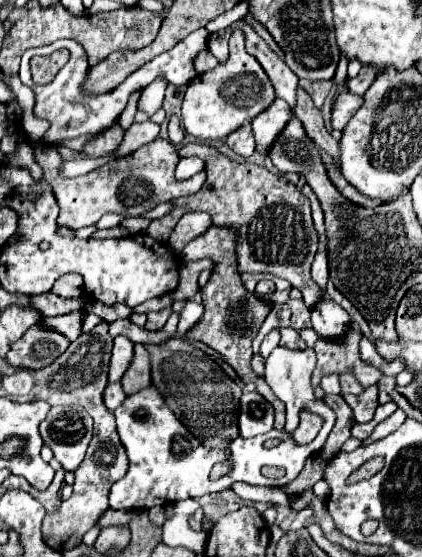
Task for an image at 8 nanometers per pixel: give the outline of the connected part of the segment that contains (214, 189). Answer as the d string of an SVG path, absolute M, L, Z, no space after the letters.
M187 144L179 148L179 156L199 156L205 160L207 182L203 184L201 192L175 200L177 210L167 214L165 218L153 220L149 224L149 236L167 242L171 230L179 222L185 212L201 210L211 214L215 226L233 226L239 230L237 242L237 258L239 258L239 272L267 272L291 282L303 292L303 302L311 310L317 302L325 296L309 274L313 256L317 252L319 234L311 220L311 206L309 198L301 194L297 186L293 186L285 176L271 174L267 168L257 166L253 162L235 162L223 154L219 154L213 146L207 144Z

